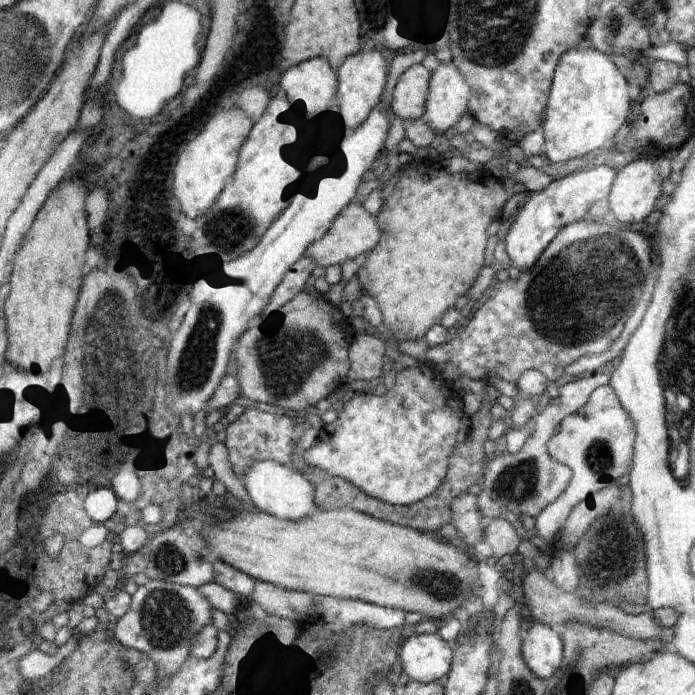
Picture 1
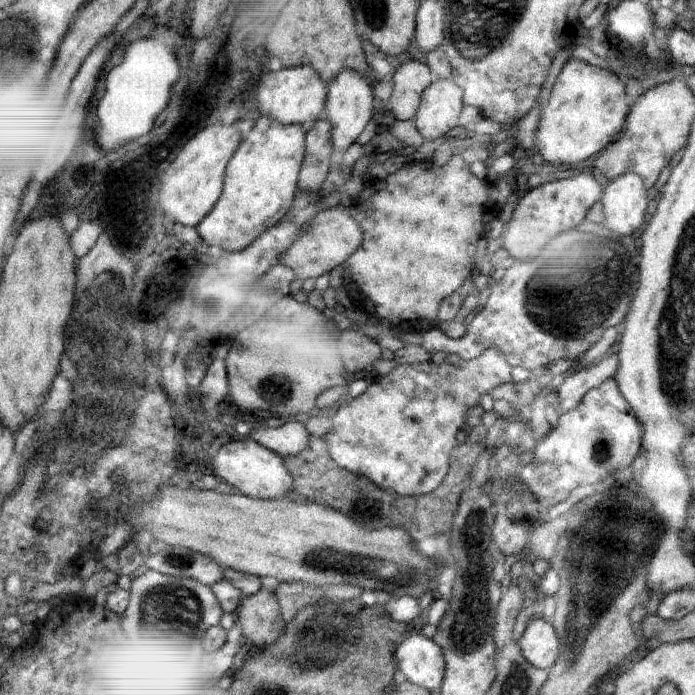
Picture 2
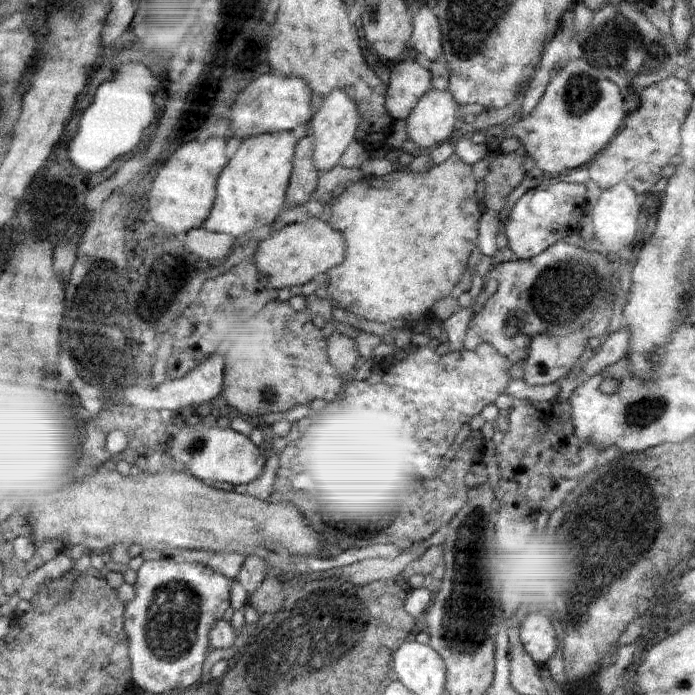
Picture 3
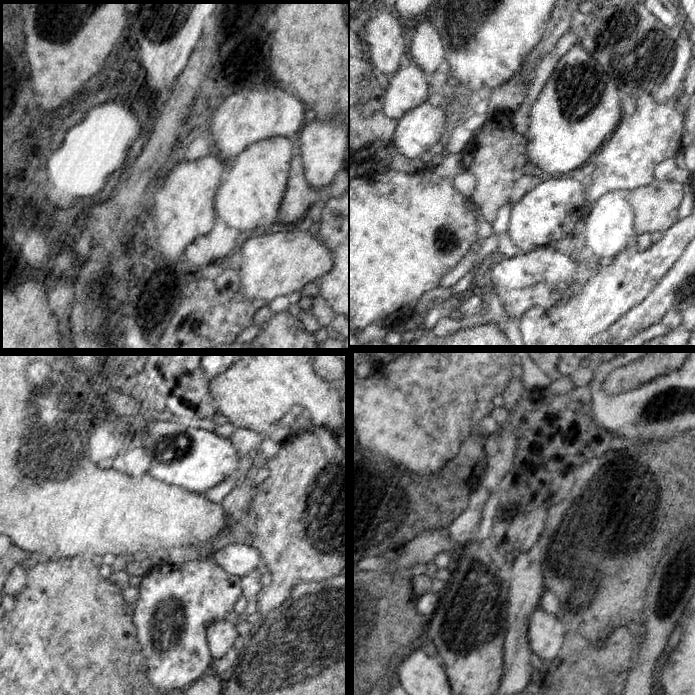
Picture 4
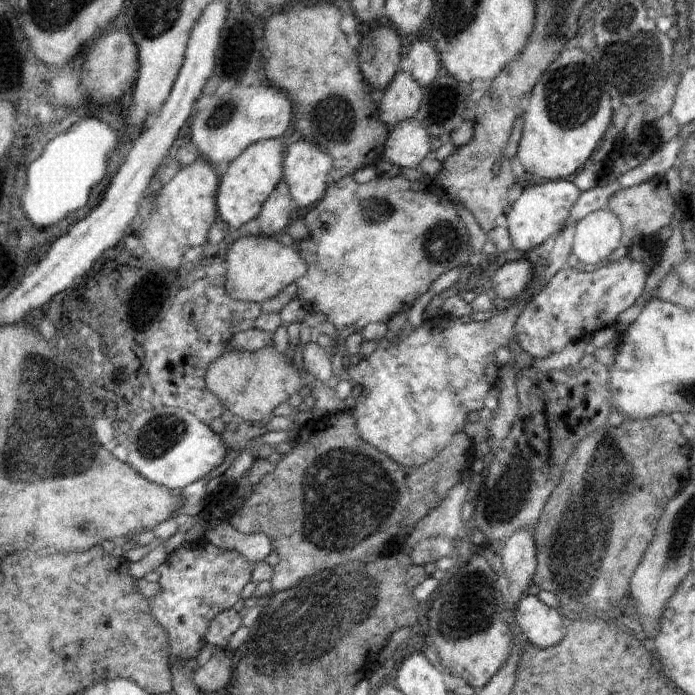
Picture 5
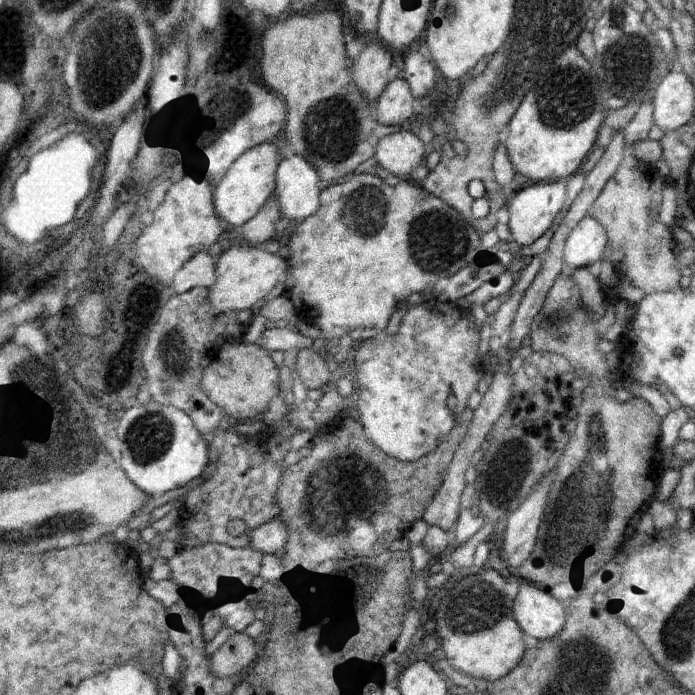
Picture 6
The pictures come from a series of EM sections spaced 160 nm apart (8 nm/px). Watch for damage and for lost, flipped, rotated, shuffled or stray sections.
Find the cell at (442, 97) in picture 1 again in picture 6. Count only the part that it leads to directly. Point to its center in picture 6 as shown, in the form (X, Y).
(402, 153)

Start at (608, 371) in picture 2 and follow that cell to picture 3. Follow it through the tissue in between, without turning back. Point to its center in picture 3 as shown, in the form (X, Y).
(616, 346)

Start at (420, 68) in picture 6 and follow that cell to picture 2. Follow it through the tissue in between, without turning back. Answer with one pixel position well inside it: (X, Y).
(430, 22)

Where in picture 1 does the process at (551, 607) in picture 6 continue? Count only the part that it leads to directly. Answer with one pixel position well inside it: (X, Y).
(542, 648)

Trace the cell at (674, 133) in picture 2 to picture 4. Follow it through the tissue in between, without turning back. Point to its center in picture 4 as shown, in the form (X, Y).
(653, 135)

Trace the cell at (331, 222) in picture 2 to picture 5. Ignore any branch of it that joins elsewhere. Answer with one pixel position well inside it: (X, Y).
(258, 268)

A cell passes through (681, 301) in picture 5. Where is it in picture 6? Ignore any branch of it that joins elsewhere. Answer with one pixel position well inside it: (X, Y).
(645, 250)

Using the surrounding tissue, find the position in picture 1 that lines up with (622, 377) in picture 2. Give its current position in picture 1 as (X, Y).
(622, 377)

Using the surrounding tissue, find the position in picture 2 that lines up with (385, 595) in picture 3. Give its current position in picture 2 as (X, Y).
(385, 595)

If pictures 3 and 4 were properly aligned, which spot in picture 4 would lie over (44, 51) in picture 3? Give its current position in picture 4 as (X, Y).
(47, 55)

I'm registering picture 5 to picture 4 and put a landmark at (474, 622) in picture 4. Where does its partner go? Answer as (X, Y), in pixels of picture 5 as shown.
(468, 617)

